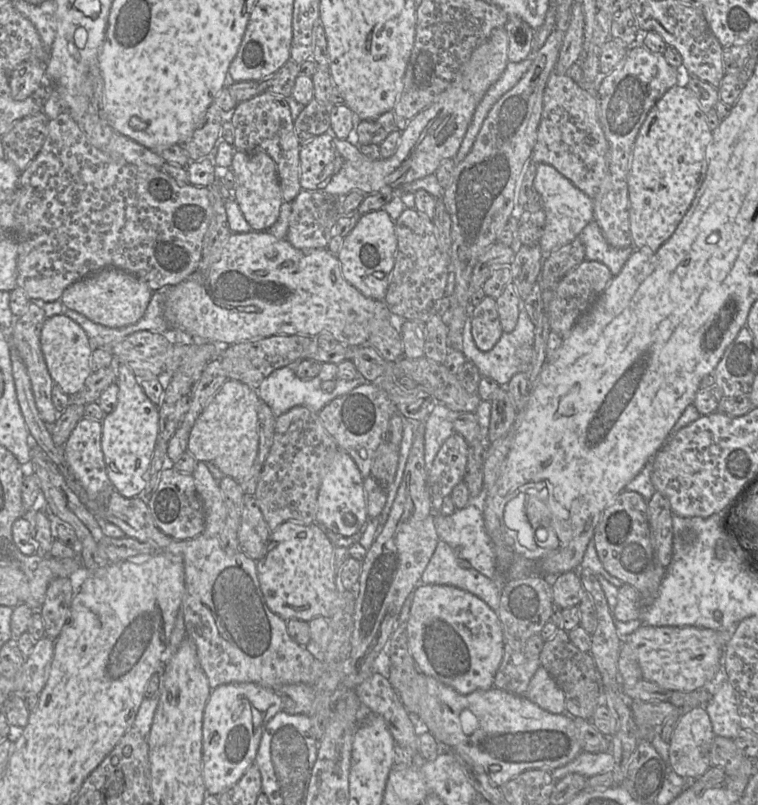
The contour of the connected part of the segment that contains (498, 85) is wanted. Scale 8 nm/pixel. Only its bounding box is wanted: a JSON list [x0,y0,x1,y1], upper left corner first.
[454,59,531,165]

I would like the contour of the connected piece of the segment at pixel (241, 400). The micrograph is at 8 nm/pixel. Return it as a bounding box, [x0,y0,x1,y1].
[187,379,259,484]

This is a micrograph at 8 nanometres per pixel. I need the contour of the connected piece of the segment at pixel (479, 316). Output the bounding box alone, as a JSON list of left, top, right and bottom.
[471,296,503,351]

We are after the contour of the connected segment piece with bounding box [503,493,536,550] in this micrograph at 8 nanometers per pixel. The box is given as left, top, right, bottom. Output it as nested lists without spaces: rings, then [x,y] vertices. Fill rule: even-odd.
[[[520,493],[512,498],[505,506],[503,513],[504,524],[517,534],[518,542],[527,549],[534,549],[535,532],[526,515],[525,494]]]

